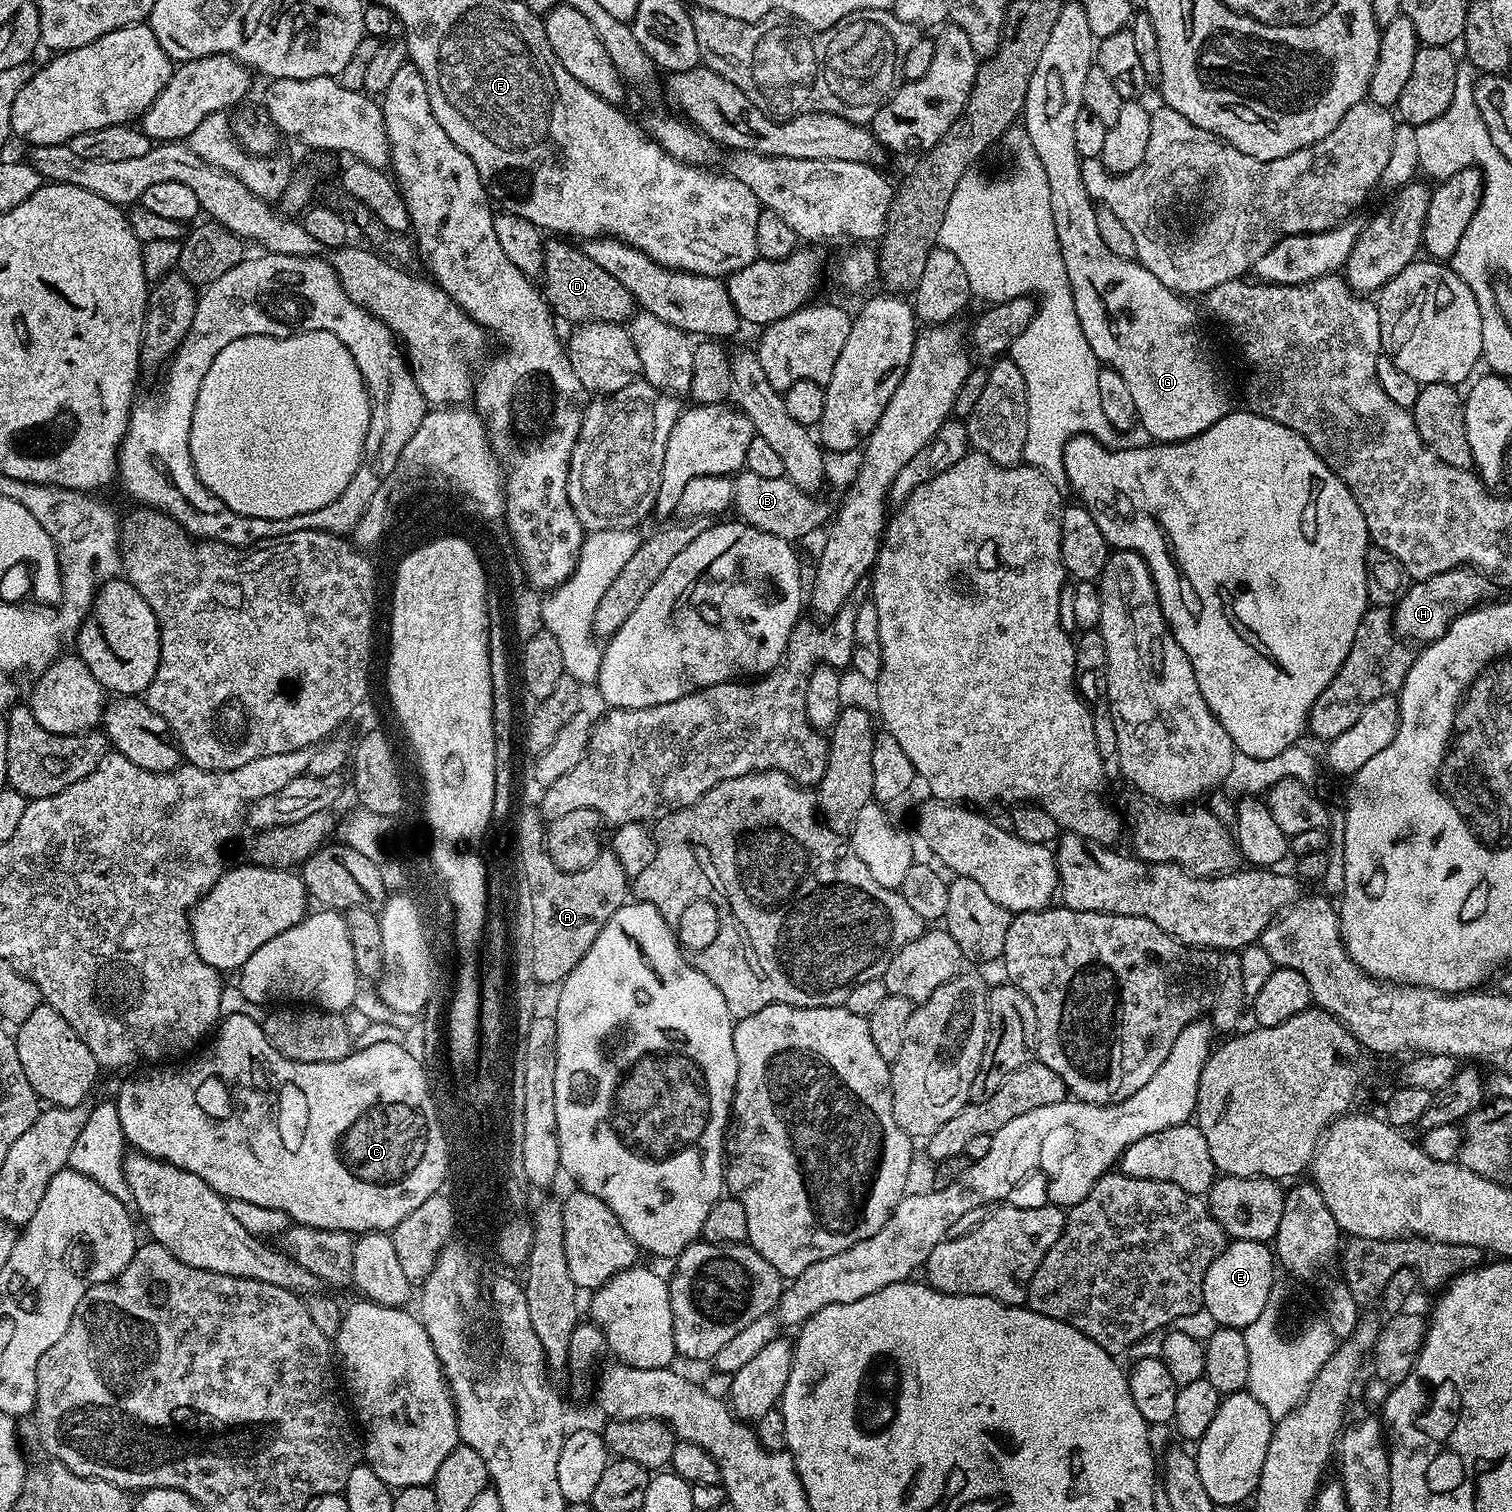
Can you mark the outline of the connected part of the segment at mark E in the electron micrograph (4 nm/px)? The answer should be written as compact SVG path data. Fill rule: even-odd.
M1232 1240L1224 1247L1222 1254L1210 1262L1210 1270L1206 1270L1206 1282L1202 1282L1203 1311L1209 1312L1222 1328L1243 1330L1250 1326L1259 1315L1264 1314L1274 1291L1272 1266L1274 1252L1267 1243Z

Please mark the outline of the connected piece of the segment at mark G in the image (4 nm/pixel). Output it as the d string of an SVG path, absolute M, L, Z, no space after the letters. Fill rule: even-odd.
M1066 2L1058 14L1058 22L1054 22L1054 30L1050 30L1050 38L1046 38L1046 47L1042 50L1042 58L1038 58L1038 66L1034 70L1034 78L1030 78L1030 90L1026 90L1026 102L1022 113L1022 127L1024 133L1030 138L1030 146L1034 146L1034 154L1038 154L1038 162L1042 162L1042 170L1046 170L1046 182L1050 182L1050 215L1054 218L1054 234L1058 234L1058 246L1062 250L1062 262L1066 266L1066 278L1070 282L1070 290L1074 298L1074 310L1078 314L1078 322L1082 326L1082 334L1086 334L1086 342L1090 342L1090 350L1094 350L1096 359L1101 365L1113 368L1118 374L1122 374L1122 382L1126 382L1126 390L1134 397L1134 410L1139 427L1148 433L1153 441L1162 444L1173 444L1179 440L1189 440L1208 429L1232 410L1230 405L1230 388L1223 370L1217 360L1206 346L1200 332L1200 316L1196 308L1191 304L1191 299L1185 298L1181 293L1171 292L1150 270L1140 267L1135 259L1119 257L1102 242L1102 234L1098 230L1098 218L1096 217L1097 205L1092 195L1086 190L1086 182L1082 182L1082 170L1080 169L1080 155L1078 146L1074 146L1074 122L1078 118L1081 108L1084 107L1082 98L1082 85L1086 82L1086 74L1094 67L1094 37L1090 25L1086 19L1086 10L1082 10L1079 2Z

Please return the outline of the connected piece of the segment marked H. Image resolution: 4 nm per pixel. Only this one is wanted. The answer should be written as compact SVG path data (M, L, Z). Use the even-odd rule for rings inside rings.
M1461 566L1446 570L1442 574L1434 574L1425 580L1409 583L1408 593L1394 606L1392 630L1405 642L1427 646L1437 640L1462 613L1491 601L1491 582L1493 583L1481 569Z

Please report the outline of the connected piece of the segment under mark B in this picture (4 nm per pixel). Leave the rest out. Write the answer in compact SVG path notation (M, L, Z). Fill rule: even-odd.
M744 470L734 480L732 508L740 515L737 517L751 528L789 542L797 542L803 536L810 535L819 524L829 523L830 508L828 512L827 502L816 498L813 493L803 492L786 478L762 478L759 474Z

